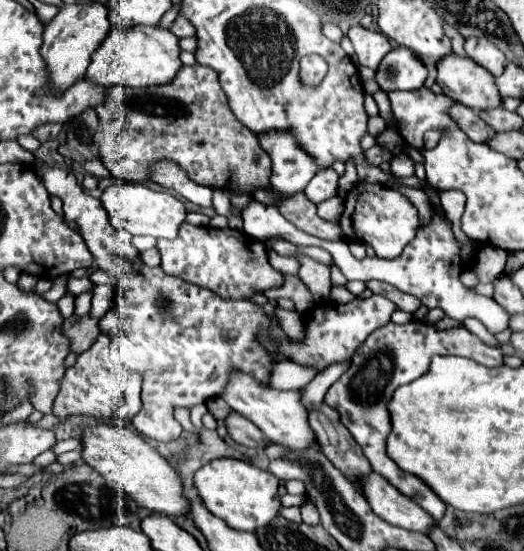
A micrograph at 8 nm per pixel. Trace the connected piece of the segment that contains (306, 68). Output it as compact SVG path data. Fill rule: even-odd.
M307 55L299 61L299 65L301 65L299 79L301 79L303 85L317 87L323 81L325 73L327 73L327 63L319 55Z

